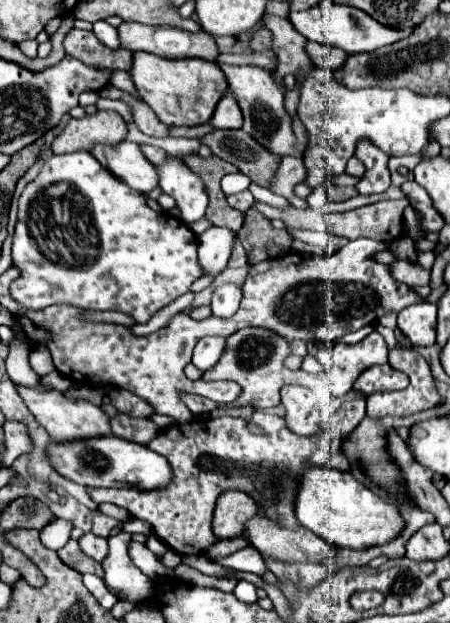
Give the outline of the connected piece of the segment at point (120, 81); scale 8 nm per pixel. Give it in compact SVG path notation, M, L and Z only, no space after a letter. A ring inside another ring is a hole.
M115 70L115 72L113 72L113 78L111 78L111 84L113 84L113 86L117 86L119 90L123 90L123 92L129 92L135 100L141 100L141 96L137 94L135 84L133 84L133 80L131 80L131 74L129 74L129 72Z

